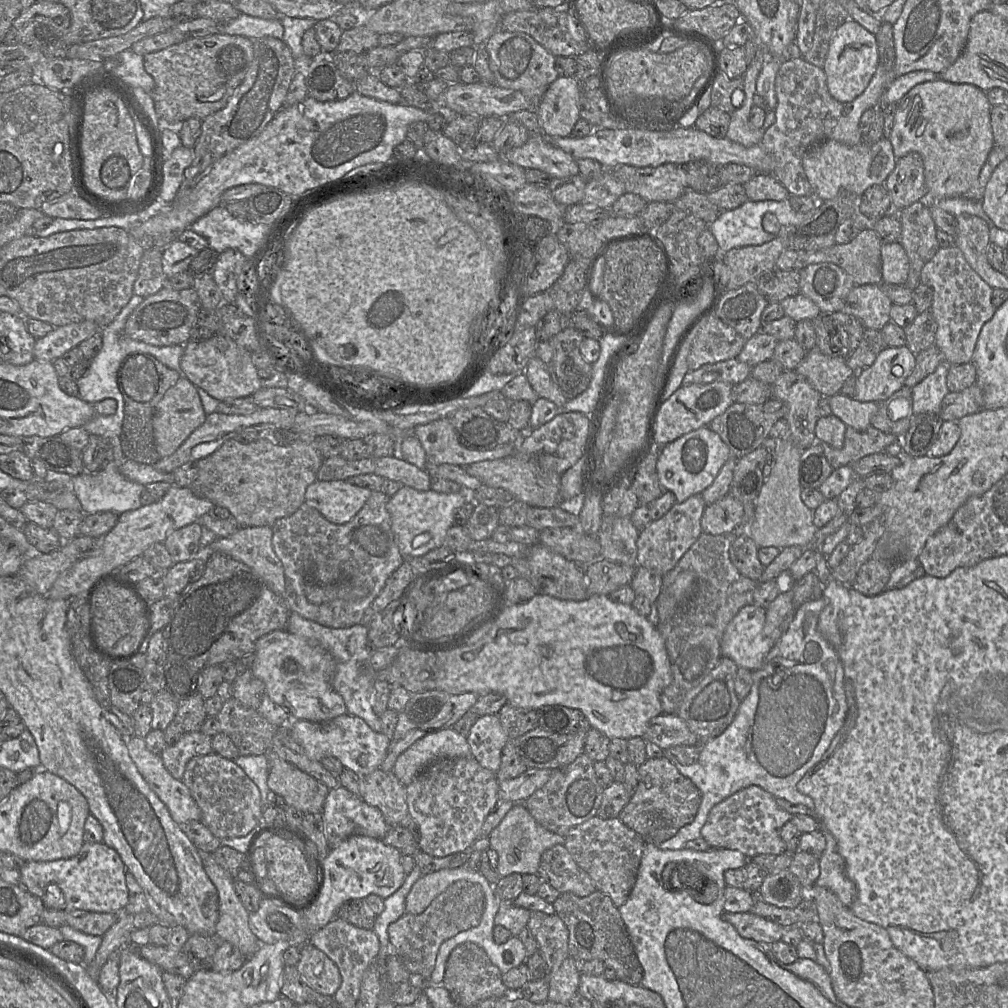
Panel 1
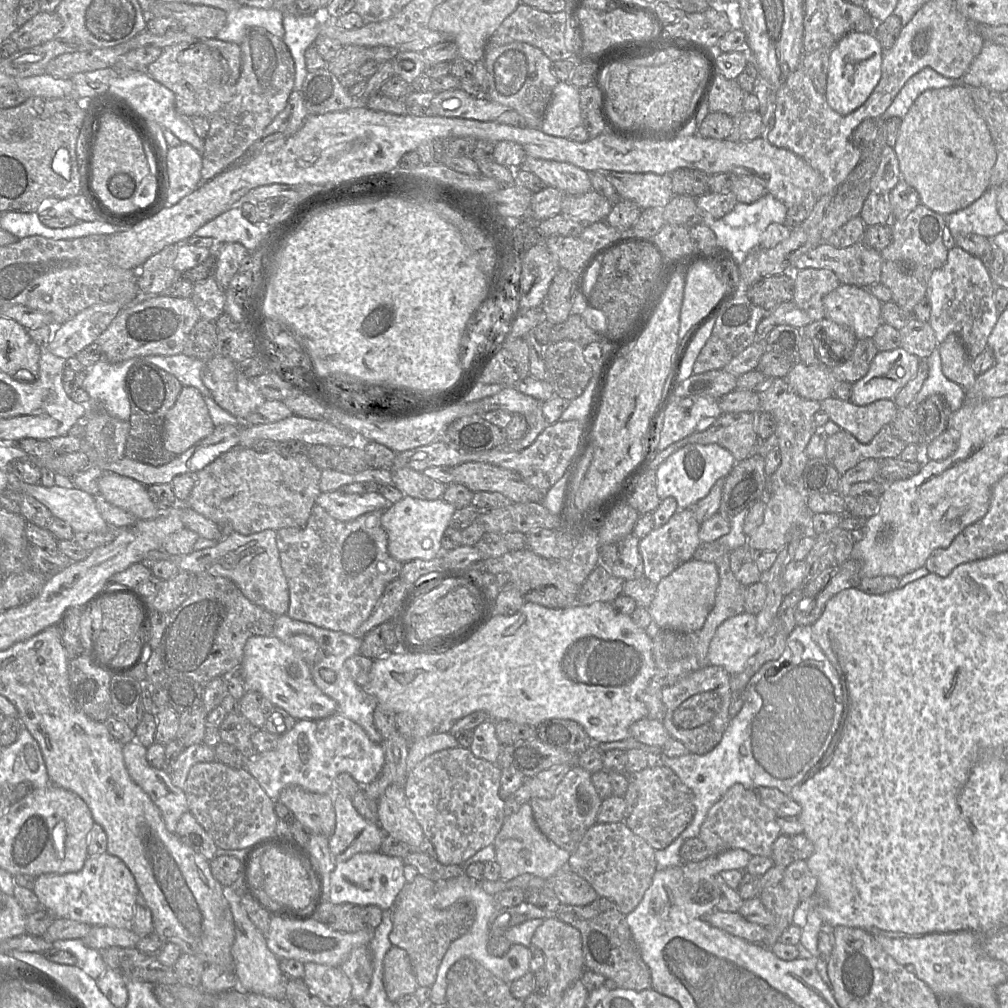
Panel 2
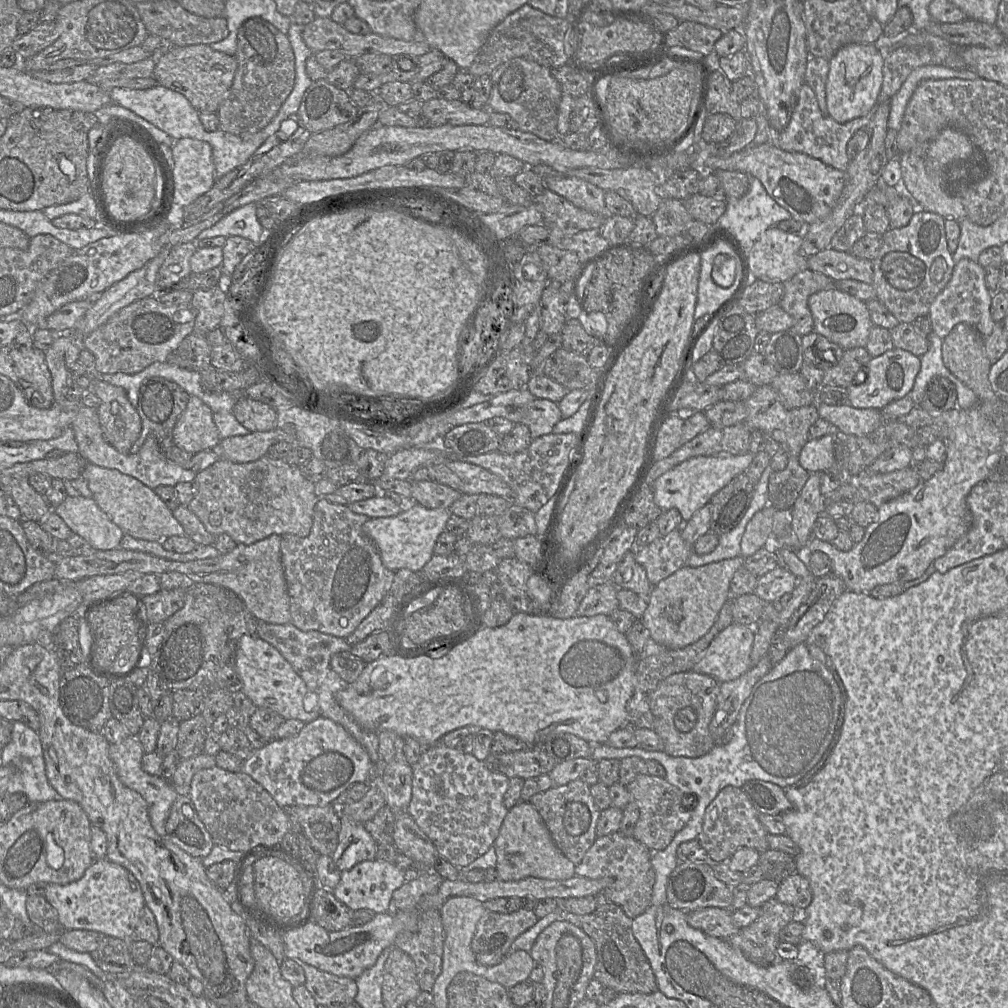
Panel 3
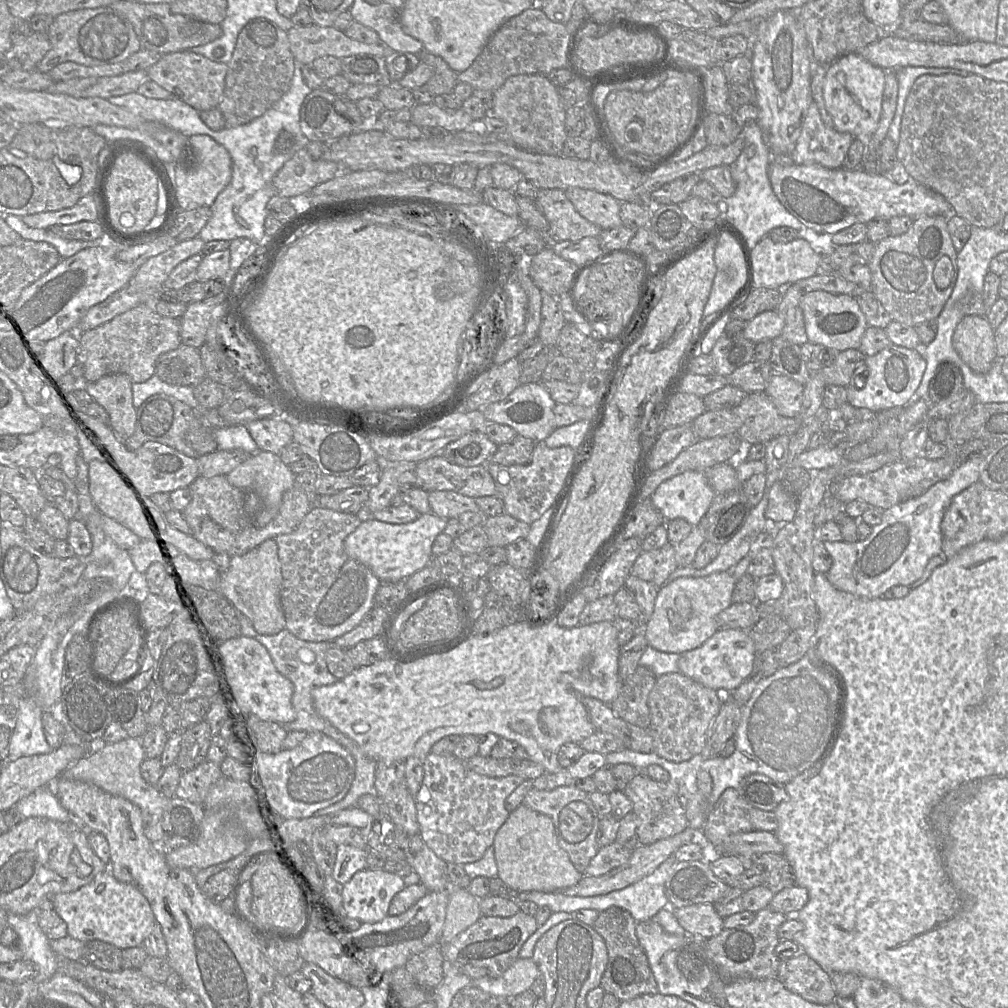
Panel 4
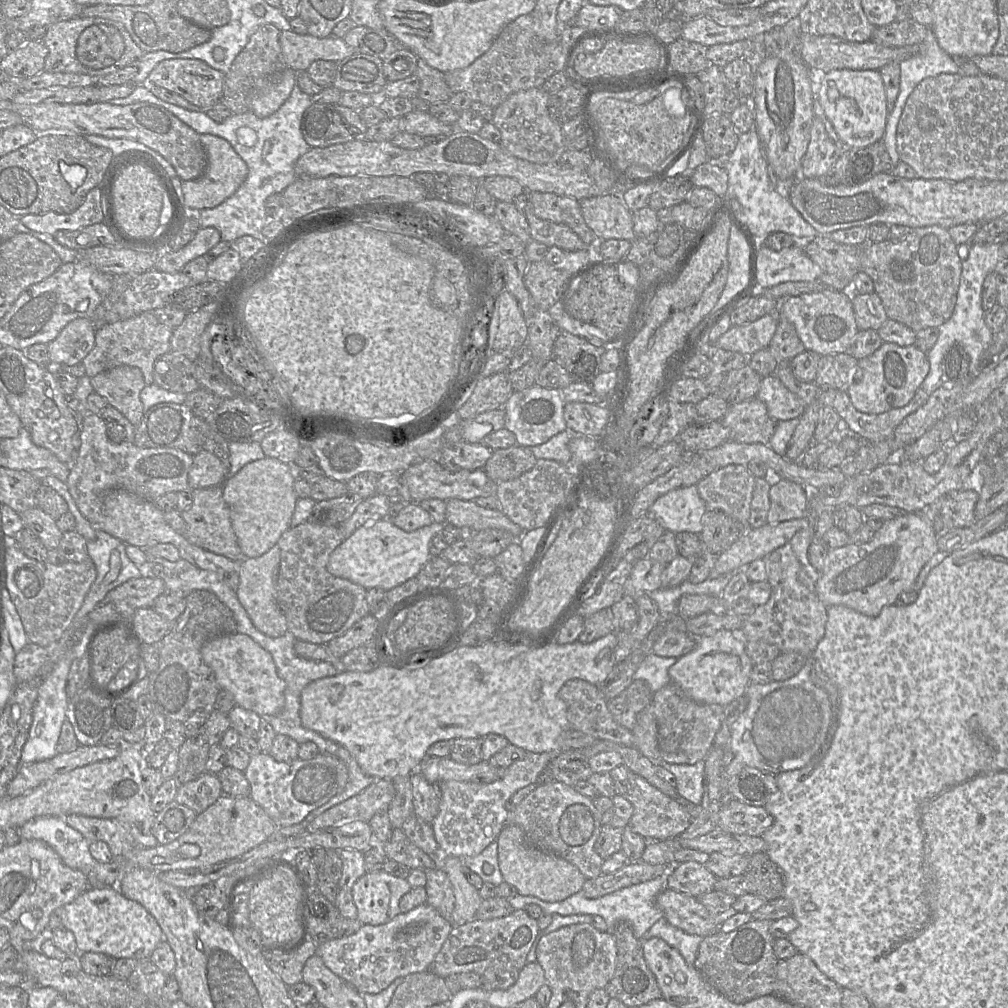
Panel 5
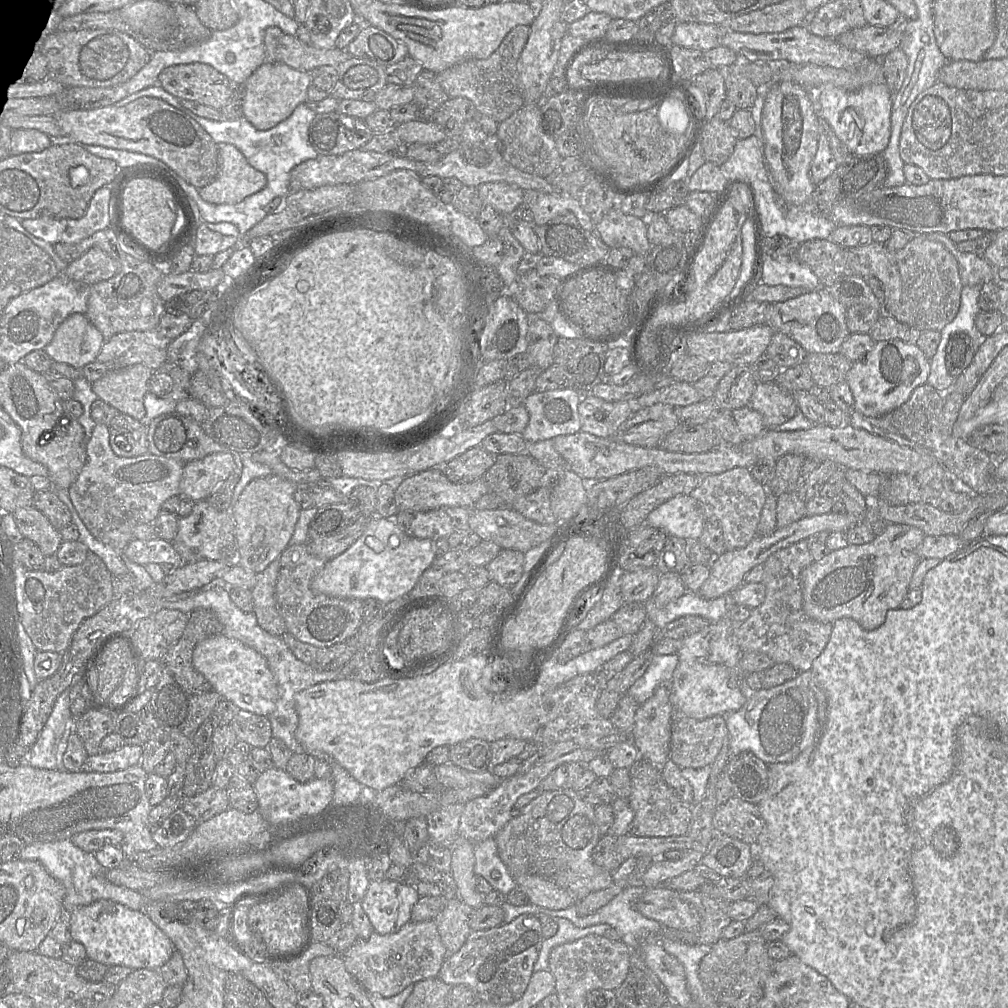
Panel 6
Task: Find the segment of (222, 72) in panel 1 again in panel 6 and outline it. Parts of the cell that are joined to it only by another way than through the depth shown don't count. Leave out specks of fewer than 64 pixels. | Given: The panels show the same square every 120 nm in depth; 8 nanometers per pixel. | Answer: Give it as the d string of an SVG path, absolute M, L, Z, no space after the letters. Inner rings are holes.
M204 63L178 64L161 71L158 84L171 95L220 110L233 94L235 85Z

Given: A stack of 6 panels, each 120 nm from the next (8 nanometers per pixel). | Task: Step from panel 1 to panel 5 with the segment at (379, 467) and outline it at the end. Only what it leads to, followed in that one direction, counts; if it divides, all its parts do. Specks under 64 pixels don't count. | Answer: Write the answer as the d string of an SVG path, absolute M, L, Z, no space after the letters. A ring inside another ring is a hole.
M460 499L446 500L446 523L459 528L469 526L476 531L486 528L503 529L513 534L517 540L524 531L512 522L502 511L483 508L475 501Z

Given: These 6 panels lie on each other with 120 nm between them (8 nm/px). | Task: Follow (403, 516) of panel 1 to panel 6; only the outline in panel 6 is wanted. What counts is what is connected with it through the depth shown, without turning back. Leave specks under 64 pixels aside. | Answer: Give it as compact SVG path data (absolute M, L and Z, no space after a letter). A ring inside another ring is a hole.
M373 516L363 533L341 554L328 560L311 582L315 593L331 597L365 600L374 598L382 603L391 602L408 594L422 573L433 565L435 560L434 540L419 539L404 533L393 518Z

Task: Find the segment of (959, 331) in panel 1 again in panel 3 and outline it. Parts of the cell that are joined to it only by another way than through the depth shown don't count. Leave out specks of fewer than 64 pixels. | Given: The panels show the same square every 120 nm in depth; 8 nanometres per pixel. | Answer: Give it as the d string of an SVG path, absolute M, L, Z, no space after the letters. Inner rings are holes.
M963 258L953 268L952 276L945 288L930 306L932 332L944 339L958 323L973 326L984 339L992 333L996 322L991 316L992 294L985 282L986 270L977 262Z

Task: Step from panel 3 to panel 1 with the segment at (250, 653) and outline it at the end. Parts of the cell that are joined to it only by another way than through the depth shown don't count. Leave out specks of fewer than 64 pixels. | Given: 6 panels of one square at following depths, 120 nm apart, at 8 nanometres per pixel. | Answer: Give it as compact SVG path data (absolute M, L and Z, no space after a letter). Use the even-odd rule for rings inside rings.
M275 630L260 637L249 668L264 683L266 694L282 706L292 720L325 722L347 713L343 698L331 686L335 671L332 656L301 636L287 630Z

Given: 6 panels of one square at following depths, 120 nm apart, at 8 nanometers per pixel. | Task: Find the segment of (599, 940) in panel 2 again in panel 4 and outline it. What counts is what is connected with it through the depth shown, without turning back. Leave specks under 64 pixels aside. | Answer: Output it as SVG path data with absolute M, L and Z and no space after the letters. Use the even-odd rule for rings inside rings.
M610 907L599 912L592 926L603 938L608 953L608 962L600 986L605 992L614 995L620 1001L631 1000L645 994L659 993L648 958L636 936L637 923L628 911Z

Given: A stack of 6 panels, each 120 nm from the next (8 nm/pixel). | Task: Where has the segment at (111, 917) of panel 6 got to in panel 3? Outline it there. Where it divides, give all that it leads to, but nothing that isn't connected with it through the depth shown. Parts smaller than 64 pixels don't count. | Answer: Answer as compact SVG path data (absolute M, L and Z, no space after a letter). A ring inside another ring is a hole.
M107 858L95 859L84 875L69 884L46 884L44 897L57 911L63 930L91 930L130 941L142 915L145 900L138 880Z

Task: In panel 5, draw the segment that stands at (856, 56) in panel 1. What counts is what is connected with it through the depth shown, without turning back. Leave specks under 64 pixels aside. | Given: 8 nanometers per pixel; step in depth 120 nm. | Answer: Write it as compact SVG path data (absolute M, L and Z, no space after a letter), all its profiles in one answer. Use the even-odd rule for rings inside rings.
M836 69L824 74L813 72L813 75L816 96L842 146L864 148L883 140L888 111L885 88L878 70Z

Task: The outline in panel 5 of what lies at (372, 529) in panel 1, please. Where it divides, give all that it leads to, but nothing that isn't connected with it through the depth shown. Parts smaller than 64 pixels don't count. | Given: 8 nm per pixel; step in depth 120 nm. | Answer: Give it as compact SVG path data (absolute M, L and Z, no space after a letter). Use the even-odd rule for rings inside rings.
M310 521L290 527L279 538L280 568L276 580L276 601L286 617L287 631L291 631L297 640L327 644L369 613L367 589L336 577L327 569L330 555L345 539L338 527Z

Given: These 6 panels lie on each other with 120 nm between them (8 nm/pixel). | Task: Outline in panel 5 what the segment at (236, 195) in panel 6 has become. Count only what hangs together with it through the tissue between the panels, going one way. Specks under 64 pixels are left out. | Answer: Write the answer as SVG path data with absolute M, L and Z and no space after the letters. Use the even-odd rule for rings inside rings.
M200 134L200 140L207 152L206 170L195 180L181 182L182 203L188 212L199 212L217 207L238 190L248 174L247 164L227 140L212 134Z

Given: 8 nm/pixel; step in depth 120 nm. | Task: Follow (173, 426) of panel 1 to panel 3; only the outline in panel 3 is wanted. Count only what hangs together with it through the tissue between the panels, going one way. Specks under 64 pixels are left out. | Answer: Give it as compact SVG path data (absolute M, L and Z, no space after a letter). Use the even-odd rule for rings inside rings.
M196 396L189 397L172 436L177 447L191 454L211 450L221 441L212 410Z

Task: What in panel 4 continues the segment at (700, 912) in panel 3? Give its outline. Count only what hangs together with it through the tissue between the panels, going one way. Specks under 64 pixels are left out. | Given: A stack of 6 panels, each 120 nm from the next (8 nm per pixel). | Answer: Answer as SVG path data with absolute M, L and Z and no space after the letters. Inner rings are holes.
M711 903L693 904L676 909L670 908L680 926L693 938L707 940L718 935L724 929L724 919Z

